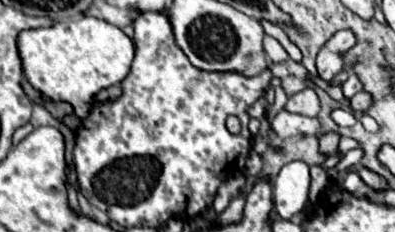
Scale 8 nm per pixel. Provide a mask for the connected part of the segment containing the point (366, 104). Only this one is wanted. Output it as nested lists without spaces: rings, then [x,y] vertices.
[[[361,91],[361,93],[357,93],[353,99],[351,99],[351,109],[353,111],[365,111],[365,109],[369,109],[373,105],[373,97],[371,97],[371,93],[367,93],[367,91]]]

